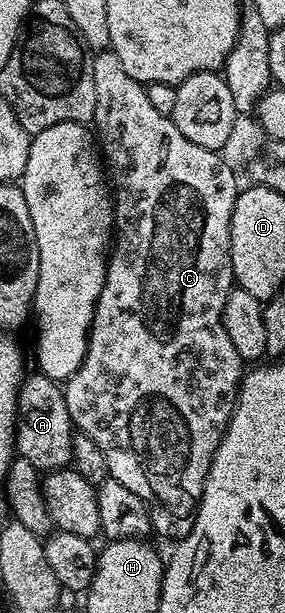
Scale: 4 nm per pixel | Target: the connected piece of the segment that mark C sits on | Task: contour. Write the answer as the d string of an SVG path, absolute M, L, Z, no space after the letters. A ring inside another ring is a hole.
M102 50L93 54L93 75L95 76L95 112L92 125L95 127L95 138L99 143L108 177L115 187L113 204L115 241L111 246L103 292L99 292L95 316L89 329L89 343L87 352L83 356L83 364L79 364L77 371L67 379L63 386L67 412L71 412L74 427L80 433L91 436L91 440L95 440L96 446L103 451L103 456L107 459L109 477L119 480L119 484L124 484L126 488L131 488L131 492L135 492L135 496L143 500L143 504L149 510L152 533L154 535L157 533L161 538L180 540L186 538L193 527L193 517L197 515L197 506L201 502L205 477L233 415L243 377L243 363L239 352L235 352L235 344L231 344L231 336L227 336L227 328L223 328L221 323L227 296L235 289L229 245L231 244L231 212L235 208L239 185L237 186L237 178L233 175L232 168L220 158L222 155L218 151L208 150L199 144L191 144L191 140L187 140L187 136L183 136L183 132L175 128L170 115L158 112L151 105L145 86L131 80L131 75L124 70L123 63L119 60L119 56L115 56L113 50Z

